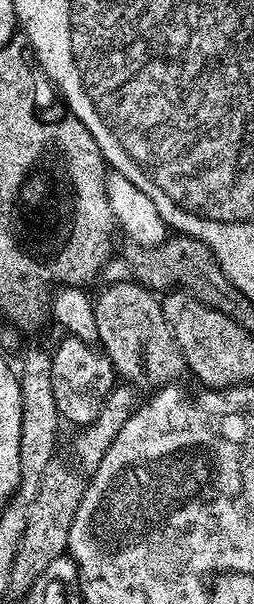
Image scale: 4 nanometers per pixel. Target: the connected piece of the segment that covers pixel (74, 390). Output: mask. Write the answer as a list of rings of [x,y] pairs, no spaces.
[[[73,336],[63,337],[58,347],[53,347],[52,396],[56,396],[56,408],[63,423],[71,422],[74,428],[92,424],[100,416],[100,408],[108,392],[116,384],[116,371],[110,359],[97,345]]]

